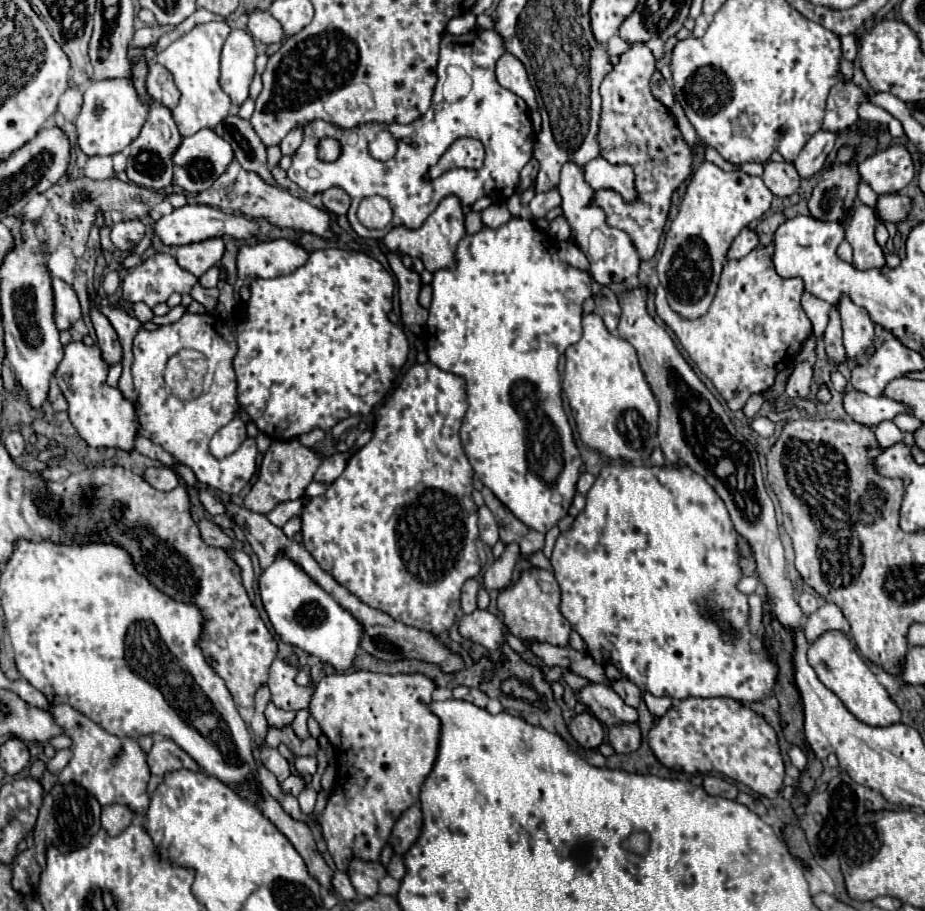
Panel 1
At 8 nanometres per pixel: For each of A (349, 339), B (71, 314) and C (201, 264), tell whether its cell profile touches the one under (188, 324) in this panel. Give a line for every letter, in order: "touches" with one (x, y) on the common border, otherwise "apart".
A: touches (235, 372)
B: apart
C: apart

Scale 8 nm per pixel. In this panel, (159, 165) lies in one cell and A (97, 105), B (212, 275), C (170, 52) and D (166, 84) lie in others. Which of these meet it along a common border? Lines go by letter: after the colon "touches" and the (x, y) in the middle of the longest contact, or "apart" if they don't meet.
A: touches (146, 102)
B: apart
C: touches (175, 123)
D: touches (150, 97)

